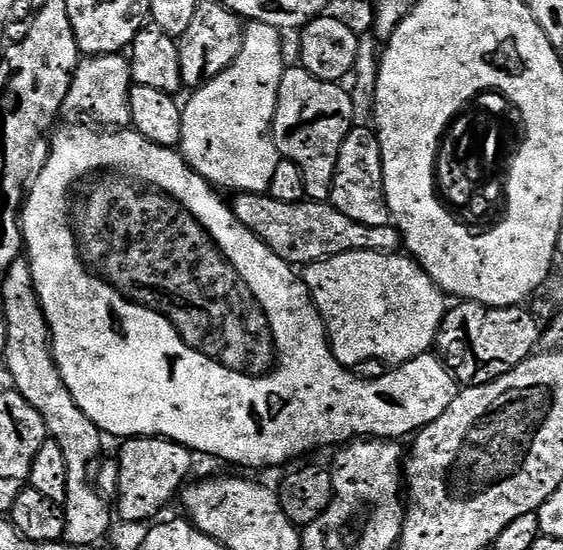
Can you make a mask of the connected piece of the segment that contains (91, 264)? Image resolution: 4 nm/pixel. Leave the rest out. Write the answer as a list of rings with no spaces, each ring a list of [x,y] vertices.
[[[81,125],[85,126],[65,126],[52,135],[49,155],[28,187],[25,204],[21,207],[21,231],[25,233],[33,287],[37,289],[49,325],[54,358],[75,404],[83,408],[86,416],[101,429],[102,435],[114,434],[117,440],[170,438],[198,455],[210,454],[237,466],[261,470],[264,466],[281,466],[292,458],[301,458],[324,446],[340,447],[363,438],[405,440],[427,424],[439,420],[439,416],[451,408],[451,400],[455,400],[459,392],[459,383],[436,353],[430,352],[394,365],[387,376],[379,380],[363,380],[350,367],[339,364],[329,347],[325,321],[321,319],[302,275],[288,262],[275,256],[275,252],[271,252],[269,245],[259,240],[255,232],[239,224],[232,205],[226,199],[224,202],[220,198],[222,195],[209,185],[203,175],[195,173],[176,149],[155,144],[132,128],[102,132],[92,125]]]

